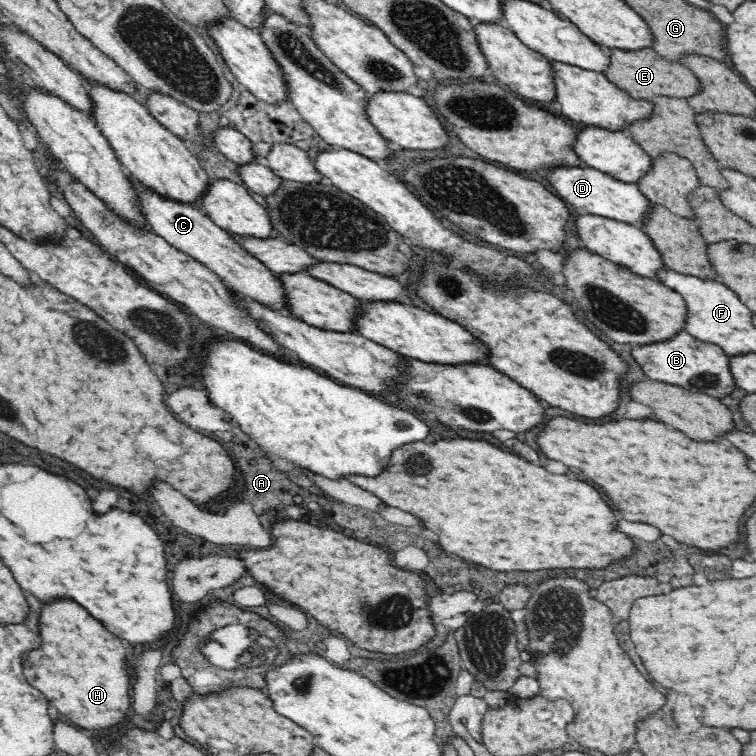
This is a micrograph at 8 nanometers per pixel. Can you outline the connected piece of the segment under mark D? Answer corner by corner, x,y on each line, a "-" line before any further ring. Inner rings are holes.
558,166
546,172
546,180
556,190
562,201
566,202
573,211
585,211
591,215
606,217
637,226
642,226
647,219
647,212
652,208
652,201
646,199
637,183
627,183
618,180
604,172
591,167
568,168

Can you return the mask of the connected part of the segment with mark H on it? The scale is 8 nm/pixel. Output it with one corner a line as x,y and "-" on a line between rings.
74,600
42,604
38,628
42,646
22,655
26,680
38,688
60,714
82,728
106,730
120,724
130,706
130,685
134,680
128,674
126,646
122,640
110,634

